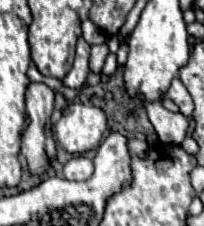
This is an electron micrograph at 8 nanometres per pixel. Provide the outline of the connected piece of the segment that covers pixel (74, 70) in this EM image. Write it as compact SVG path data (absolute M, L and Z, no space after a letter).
M78 38L74 64L72 64L70 72L60 80L62 86L66 86L66 88L80 88L86 82L86 76L90 72L88 70L88 56L90 56L90 46L84 42L84 38Z

